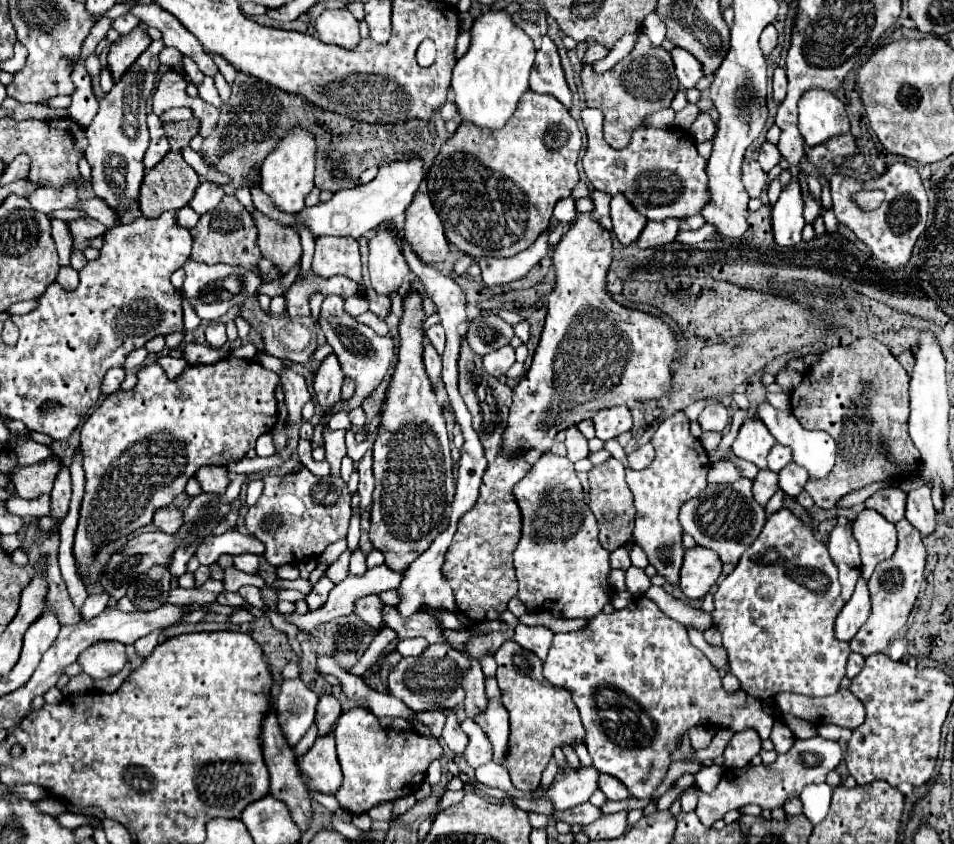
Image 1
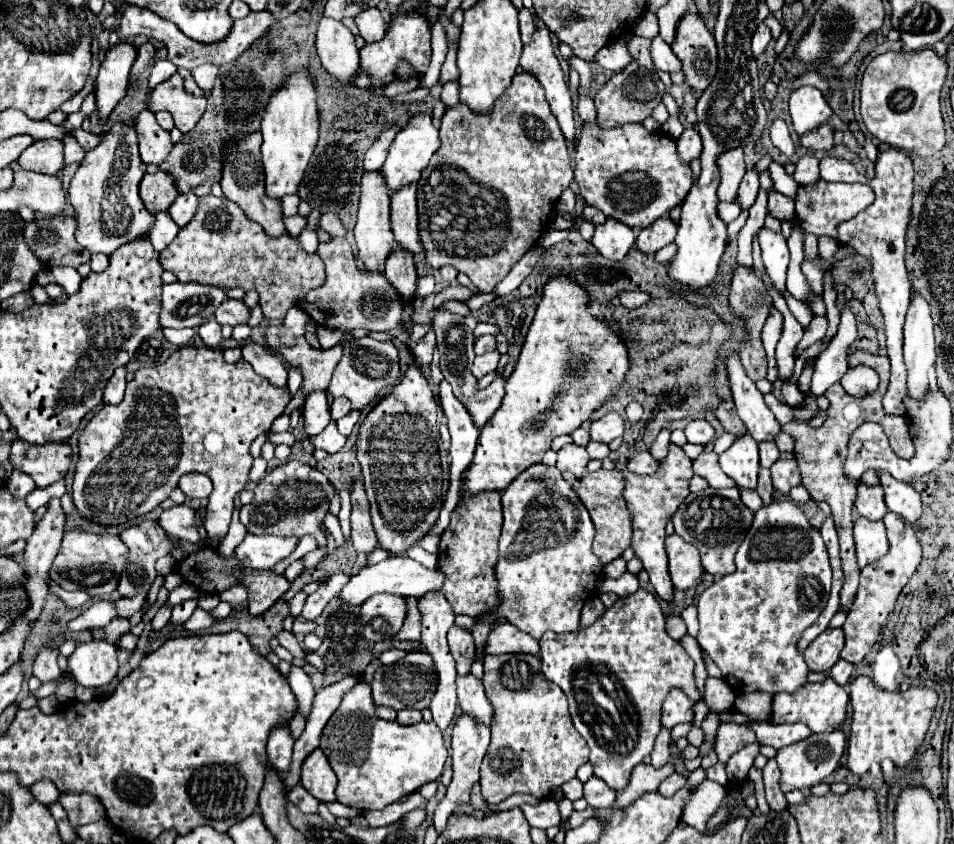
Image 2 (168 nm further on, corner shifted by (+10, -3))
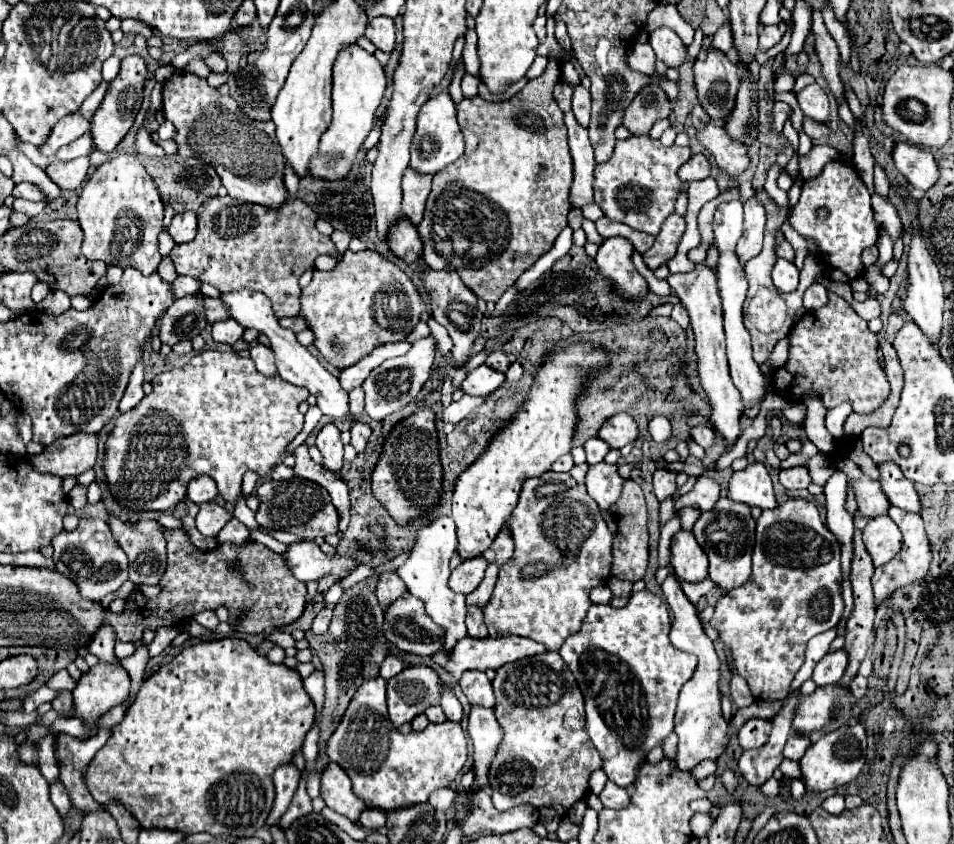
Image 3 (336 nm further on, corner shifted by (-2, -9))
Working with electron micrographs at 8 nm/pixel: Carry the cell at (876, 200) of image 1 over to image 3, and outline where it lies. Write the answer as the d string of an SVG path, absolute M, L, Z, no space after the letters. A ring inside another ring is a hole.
M832 160L816 178L804 180L800 202L794 206L788 222L802 238L812 238L818 244L818 260L824 266L844 272L850 280L856 280L864 274L862 250L876 244L878 226L872 218L870 192L850 162ZM820 208L828 210L824 220L816 216L816 210Z

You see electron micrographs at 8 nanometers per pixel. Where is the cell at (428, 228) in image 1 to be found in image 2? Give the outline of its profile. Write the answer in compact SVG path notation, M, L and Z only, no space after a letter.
M416 182L400 188L390 198L392 232L400 248L412 256L424 254L424 246L418 236L418 212L416 212Z

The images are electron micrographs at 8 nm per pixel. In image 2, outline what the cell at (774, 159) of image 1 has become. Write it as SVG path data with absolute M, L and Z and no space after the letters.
M750 168L744 178L742 178L742 184L738 188L738 202L742 204L742 210L748 210L756 196L758 196L758 190L760 190L760 184L758 184L758 170L756 168Z

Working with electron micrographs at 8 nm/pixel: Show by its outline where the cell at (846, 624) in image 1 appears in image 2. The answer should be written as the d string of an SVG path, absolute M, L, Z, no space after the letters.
M842 628L824 630L804 650L808 668L814 672L828 672L838 662L842 648L844 648L844 630Z

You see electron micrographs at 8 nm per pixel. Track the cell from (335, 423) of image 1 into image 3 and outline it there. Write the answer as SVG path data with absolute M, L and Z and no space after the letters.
M354 388L350 390L350 412L354 416L364 412L364 390L362 388Z

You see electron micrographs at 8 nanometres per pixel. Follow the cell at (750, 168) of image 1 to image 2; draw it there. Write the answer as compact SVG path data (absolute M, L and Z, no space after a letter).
M734 148L734 150L724 152L718 158L718 168L720 168L720 178L722 178L720 186L718 186L718 198L722 202L734 202L736 190L742 182L742 176L746 174L742 148Z

